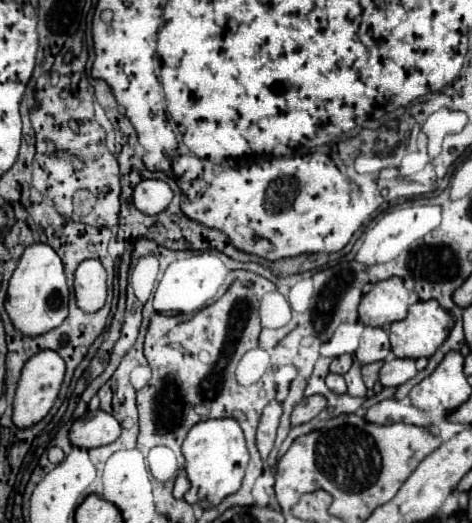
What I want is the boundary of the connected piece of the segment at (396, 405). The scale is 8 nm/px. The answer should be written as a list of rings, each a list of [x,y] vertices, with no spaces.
[[[385,399],[381,403],[375,403],[367,409],[365,415],[367,421],[377,423],[377,425],[387,425],[387,423],[409,423],[409,425],[427,425],[429,419],[419,413],[413,405],[403,405],[397,399]]]

